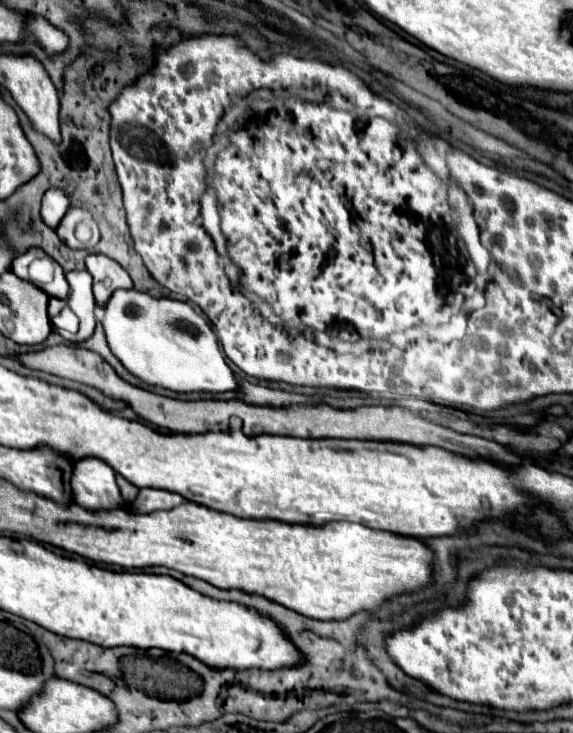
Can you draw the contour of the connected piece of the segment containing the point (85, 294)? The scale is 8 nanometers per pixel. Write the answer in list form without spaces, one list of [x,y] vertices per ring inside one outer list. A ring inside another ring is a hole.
[[[68,271],[66,279],[70,283],[70,295],[68,299],[52,297],[48,305],[48,315],[54,317],[56,313],[60,313],[62,307],[70,307],[80,319],[80,329],[78,333],[68,333],[68,331],[58,331],[58,333],[72,343],[82,343],[94,333],[96,327],[96,317],[94,317],[96,299],[92,295],[92,275],[88,271]]]

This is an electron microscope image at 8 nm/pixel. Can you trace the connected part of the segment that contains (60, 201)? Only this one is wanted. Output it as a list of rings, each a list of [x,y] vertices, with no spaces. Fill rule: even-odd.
[[[62,189],[46,191],[46,195],[42,199],[42,221],[50,229],[58,227],[58,223],[66,215],[66,211],[68,211],[68,197],[66,197],[66,193]]]

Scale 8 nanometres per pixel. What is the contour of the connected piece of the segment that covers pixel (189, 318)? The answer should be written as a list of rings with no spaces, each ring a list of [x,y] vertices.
[[[118,289],[104,305],[100,323],[114,357],[118,357],[134,377],[148,385],[176,393],[222,393],[236,389],[234,373],[224,361],[216,333],[206,317],[186,301],[152,297],[136,289]]]

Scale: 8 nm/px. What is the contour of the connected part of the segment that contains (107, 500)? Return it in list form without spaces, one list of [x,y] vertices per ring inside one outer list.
[[[86,457],[74,463],[72,493],[74,503],[90,511],[112,511],[124,503],[114,469],[98,457]]]

